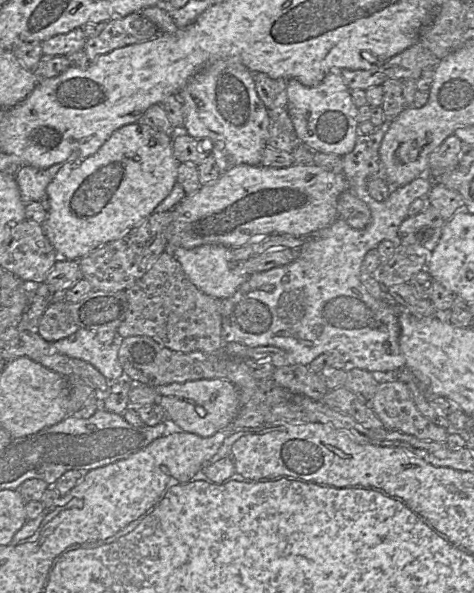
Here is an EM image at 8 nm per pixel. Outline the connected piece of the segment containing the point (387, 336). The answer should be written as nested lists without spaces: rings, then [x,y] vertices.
[[[387,122],[383,126],[376,128],[376,130],[368,135],[364,135],[358,132],[354,149],[342,156],[343,159],[343,174],[348,182],[348,189],[353,192],[360,200],[365,202],[371,211],[371,222],[364,229],[354,229],[349,226],[343,219],[337,219],[330,226],[313,233],[306,242],[299,248],[298,258],[282,267],[270,269],[268,271],[252,274],[249,278],[237,289],[237,291],[229,298],[223,299],[221,302],[221,315],[222,315],[222,329],[221,336],[224,344],[230,342],[237,342],[247,347],[258,346],[275,346],[285,350],[293,362],[300,365],[309,365],[315,358],[323,353],[340,353],[342,358],[347,364],[347,367],[354,367],[369,372],[389,372],[393,370],[402,369],[405,367],[405,358],[400,350],[399,338],[400,338],[400,325],[398,315],[400,313],[401,306],[397,305],[389,296],[387,300],[378,300],[371,296],[362,285],[362,278],[366,275],[363,271],[363,260],[365,255],[371,249],[376,249],[378,244],[383,240],[392,241],[395,247],[400,244],[398,237],[398,228],[402,221],[407,217],[407,212],[410,204],[417,198],[426,198],[429,191],[433,186],[433,180],[429,174],[418,177],[412,182],[391,190],[389,197],[385,201],[376,201],[371,197],[367,189],[367,181],[376,175],[380,175],[380,156],[379,149],[381,141],[386,131]]]

